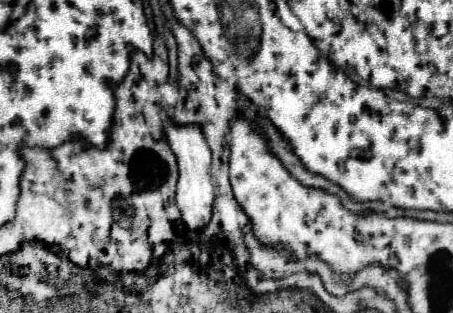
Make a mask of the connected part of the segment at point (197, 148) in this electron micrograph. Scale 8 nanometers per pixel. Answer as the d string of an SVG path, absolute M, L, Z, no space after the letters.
M171 120L165 122L167 142L177 156L179 164L179 182L177 182L177 206L181 210L183 222L189 230L203 230L213 214L213 200L215 200L215 186L209 174L211 168L211 150L207 148L207 140L203 140L203 132L199 128L175 128Z

